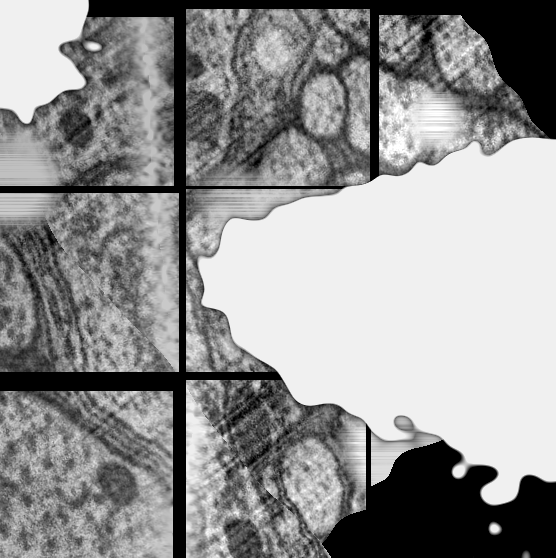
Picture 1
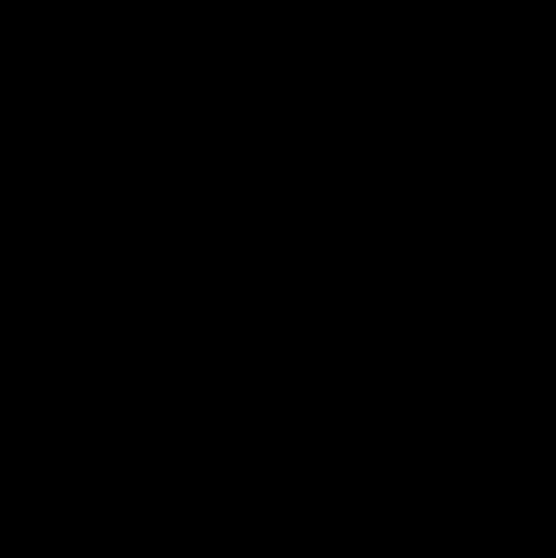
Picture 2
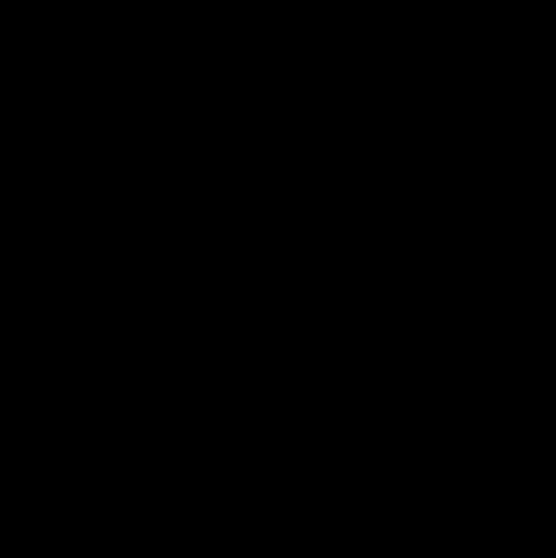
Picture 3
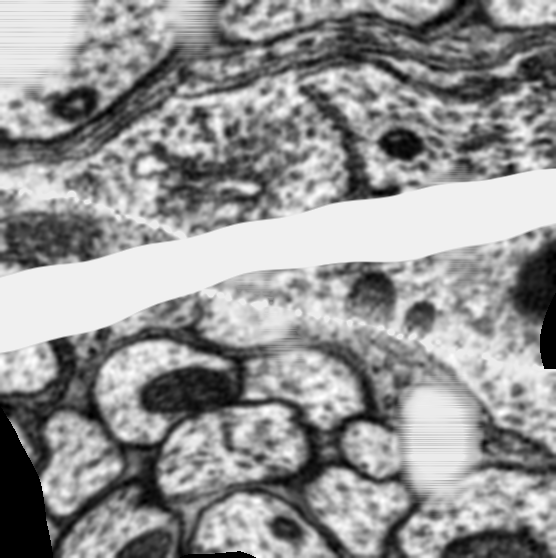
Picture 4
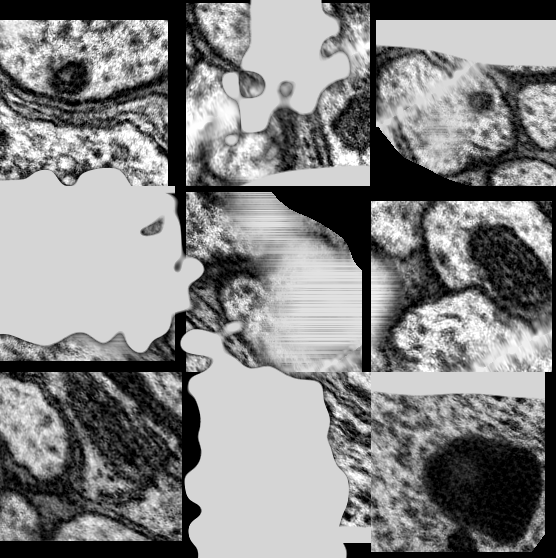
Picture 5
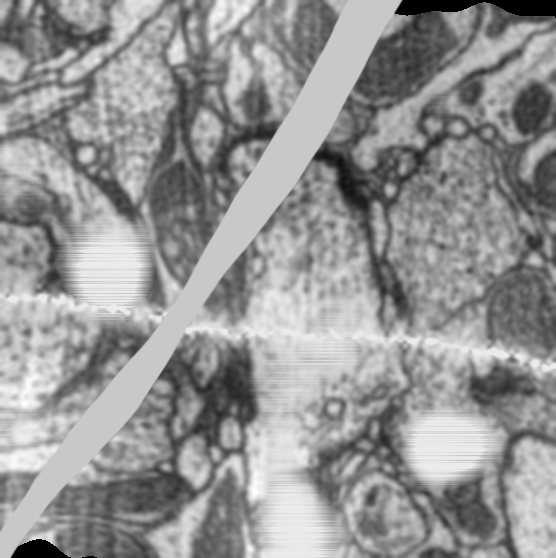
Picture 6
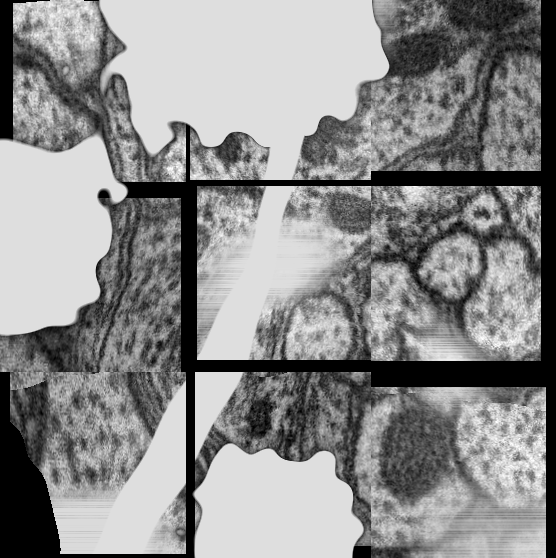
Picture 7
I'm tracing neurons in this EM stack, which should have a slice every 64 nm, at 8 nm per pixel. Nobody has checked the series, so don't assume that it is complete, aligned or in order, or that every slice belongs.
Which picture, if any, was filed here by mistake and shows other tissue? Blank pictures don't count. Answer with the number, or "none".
6

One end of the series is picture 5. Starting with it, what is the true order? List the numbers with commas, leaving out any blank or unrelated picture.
5, 4, 1, 7

